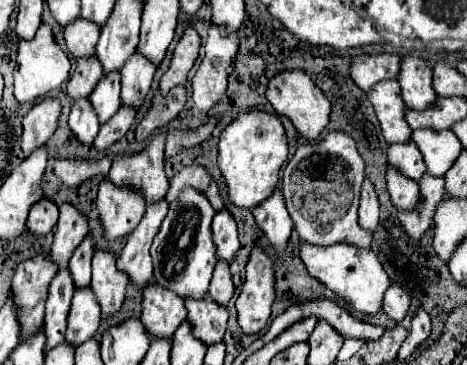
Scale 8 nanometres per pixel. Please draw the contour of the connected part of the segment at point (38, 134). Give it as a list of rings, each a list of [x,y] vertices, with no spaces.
[[[44,97],[36,103],[26,117],[22,119],[22,151],[30,155],[36,147],[44,145],[58,127],[58,119],[62,113],[62,103],[56,97]]]

